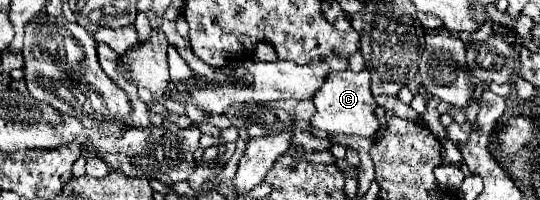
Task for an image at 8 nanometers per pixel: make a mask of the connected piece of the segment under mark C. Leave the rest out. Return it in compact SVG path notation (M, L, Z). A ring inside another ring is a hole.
M349 70L329 72L329 78L313 96L313 102L317 114L311 118L311 126L327 134L355 134L369 138L379 130L379 120L375 116L377 102L371 94L371 80L367 70L361 70L359 74L353 74Z

